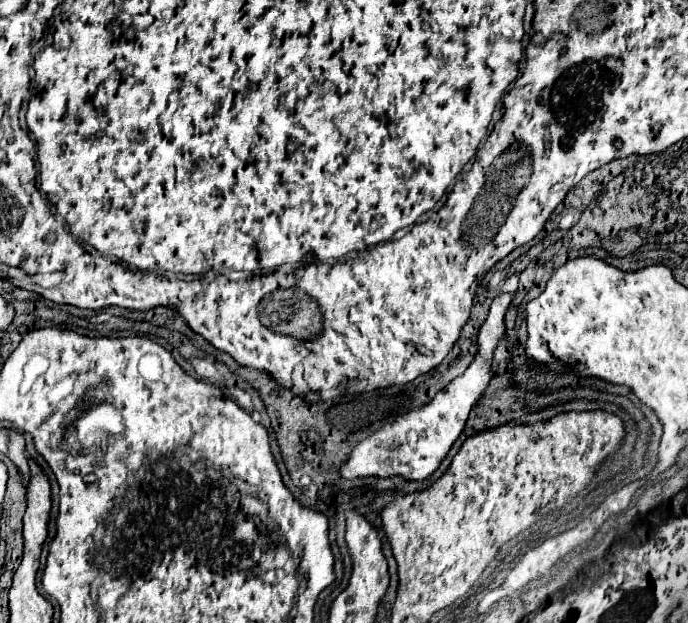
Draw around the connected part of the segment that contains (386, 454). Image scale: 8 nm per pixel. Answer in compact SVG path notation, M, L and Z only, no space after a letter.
M499 294L489 310L489 318L479 330L479 352L471 366L465 370L463 376L457 376L453 382L449 382L443 390L435 394L433 400L429 400L425 406L413 408L391 422L383 424L377 432L373 432L369 438L361 440L355 450L349 454L349 458L343 462L339 474L345 480L355 480L355 478L393 478L393 476L403 476L405 480L417 480L423 482L427 480L441 464L441 460L447 456L451 450L453 442L459 438L459 434L465 428L465 422L469 418L469 412L477 398L485 392L491 374L491 360L497 344L503 340L505 334L505 324L503 316L505 310L511 302L511 294Z

